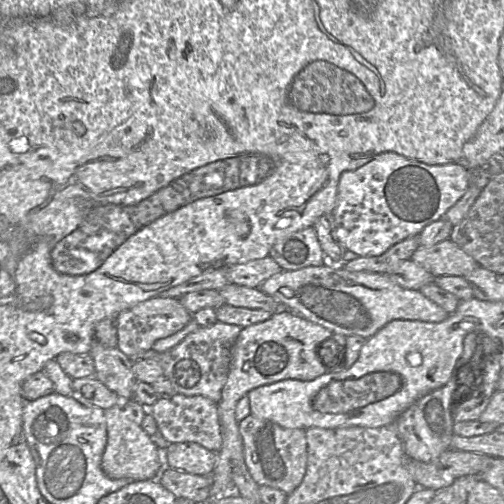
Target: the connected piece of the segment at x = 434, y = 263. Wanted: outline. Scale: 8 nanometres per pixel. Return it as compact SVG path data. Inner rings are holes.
M450 239L429 247L419 247L410 258L434 277L466 276L480 266Z

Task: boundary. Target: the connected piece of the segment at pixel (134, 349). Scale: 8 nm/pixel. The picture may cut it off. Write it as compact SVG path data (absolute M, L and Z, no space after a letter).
M152 297L120 312L116 317L117 348L128 357L150 350L155 341L173 335L192 319L177 298Z

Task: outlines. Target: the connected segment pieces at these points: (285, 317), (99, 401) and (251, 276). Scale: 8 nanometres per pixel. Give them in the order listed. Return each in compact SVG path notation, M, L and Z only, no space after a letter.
M285 310L274 313L269 319L242 328L232 348L232 359L227 381L217 403L221 427L222 445L211 475L213 484L210 498L217 498L232 490L232 471L244 462L243 443L235 418L238 401L250 390L262 385L285 379L310 381L329 372L317 355L318 346L334 335L319 324L304 319L300 315Z
M94 376L72 379L72 396L86 406L97 406L106 410L120 405L121 399L113 391L109 390L102 382Z
M269 255L219 269L223 269L229 283L249 288L259 288L265 280L283 271Z

